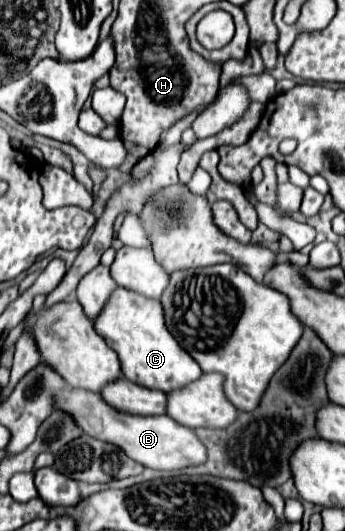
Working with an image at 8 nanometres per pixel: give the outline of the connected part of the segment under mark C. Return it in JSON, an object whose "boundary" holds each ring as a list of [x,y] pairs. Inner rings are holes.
{"boundary":[[[118,287],[104,311],[94,321],[94,327],[118,353],[124,377],[136,385],[170,393],[202,377],[200,365],[178,345],[178,341],[166,329],[162,303],[156,299],[148,299],[144,295],[136,295],[134,291]]]}

